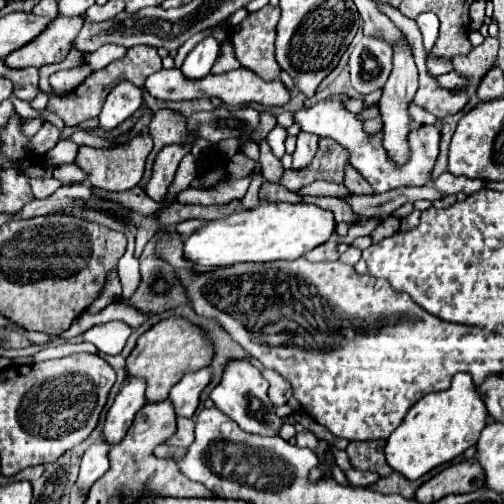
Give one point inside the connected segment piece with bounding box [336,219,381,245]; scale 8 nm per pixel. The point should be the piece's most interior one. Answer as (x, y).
(364, 229)

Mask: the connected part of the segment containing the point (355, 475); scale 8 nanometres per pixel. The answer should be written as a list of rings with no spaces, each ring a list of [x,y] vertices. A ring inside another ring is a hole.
[[[350,469],[350,471],[346,471],[346,479],[348,479],[350,485],[356,485],[356,487],[370,487],[374,481],[378,481],[378,475],[370,473],[370,471],[362,473],[362,471]]]

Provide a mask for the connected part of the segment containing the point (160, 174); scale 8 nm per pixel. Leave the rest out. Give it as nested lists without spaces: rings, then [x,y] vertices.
[[[190,137],[186,145],[170,145],[170,147],[160,149],[160,153],[156,155],[154,165],[152,165],[152,177],[144,185],[144,191],[150,199],[162,201],[166,197],[166,191],[174,179],[176,169],[178,169],[178,163],[186,153],[190,153],[192,143],[194,143],[194,139]]]

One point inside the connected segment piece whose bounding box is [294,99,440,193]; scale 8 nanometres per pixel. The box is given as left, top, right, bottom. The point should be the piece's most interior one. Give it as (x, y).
(327, 119)

